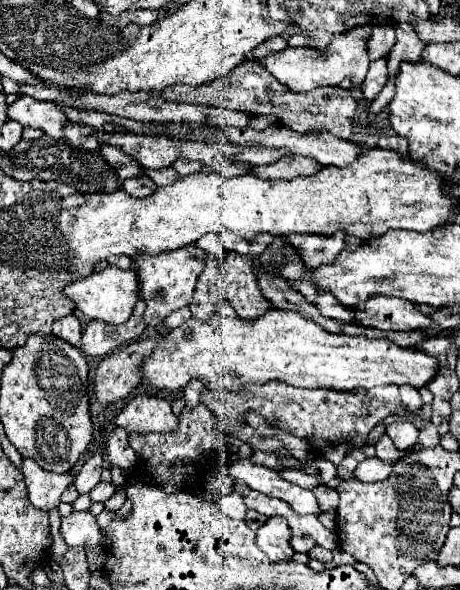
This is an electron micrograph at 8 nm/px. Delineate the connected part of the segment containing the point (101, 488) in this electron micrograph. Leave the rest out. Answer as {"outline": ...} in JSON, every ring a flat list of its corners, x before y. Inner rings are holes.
{"outline":[[99,482,93,490,91,490,91,500,93,502,105,502,113,496,115,492,115,486,111,482]]}

